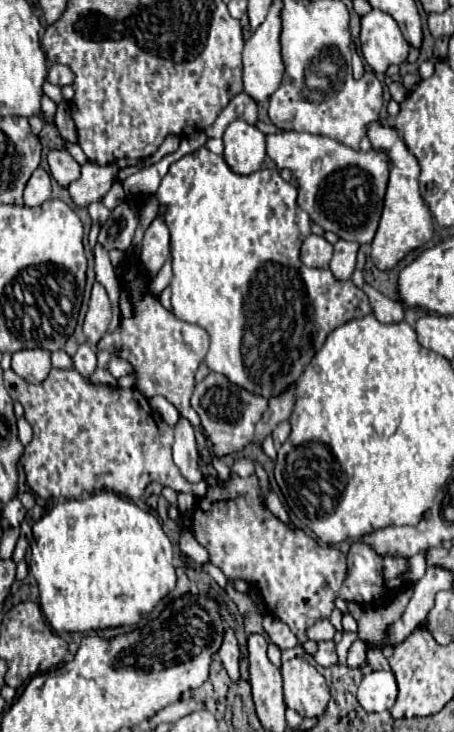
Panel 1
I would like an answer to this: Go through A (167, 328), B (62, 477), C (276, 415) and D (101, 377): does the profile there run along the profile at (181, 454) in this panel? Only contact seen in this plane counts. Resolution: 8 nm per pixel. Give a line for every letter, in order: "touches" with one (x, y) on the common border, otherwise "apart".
A: touches (188, 420)
B: touches (177, 465)
C: apart
D: apart

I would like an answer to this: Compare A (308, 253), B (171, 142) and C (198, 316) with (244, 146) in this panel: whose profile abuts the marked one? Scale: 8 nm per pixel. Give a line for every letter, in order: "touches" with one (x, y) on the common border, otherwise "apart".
A: apart
B: apart
C: touches (235, 171)

